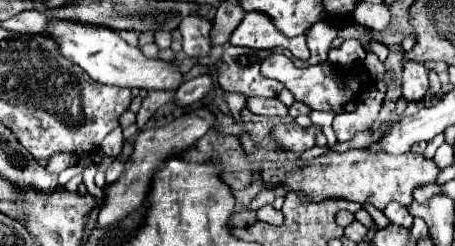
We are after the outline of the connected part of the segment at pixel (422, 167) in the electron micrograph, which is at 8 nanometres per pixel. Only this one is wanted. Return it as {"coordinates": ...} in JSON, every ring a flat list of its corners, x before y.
{"coordinates":[[352,149,346,153,328,153,310,161,262,161,258,173,266,189,286,187,290,193,302,193,308,201,324,201,324,199,346,199,354,203,372,203,376,209,384,209,390,201,398,201,400,205,410,205,414,201,412,189,436,183,438,167,432,159,424,159,418,153,404,155,370,155,366,149]]}

